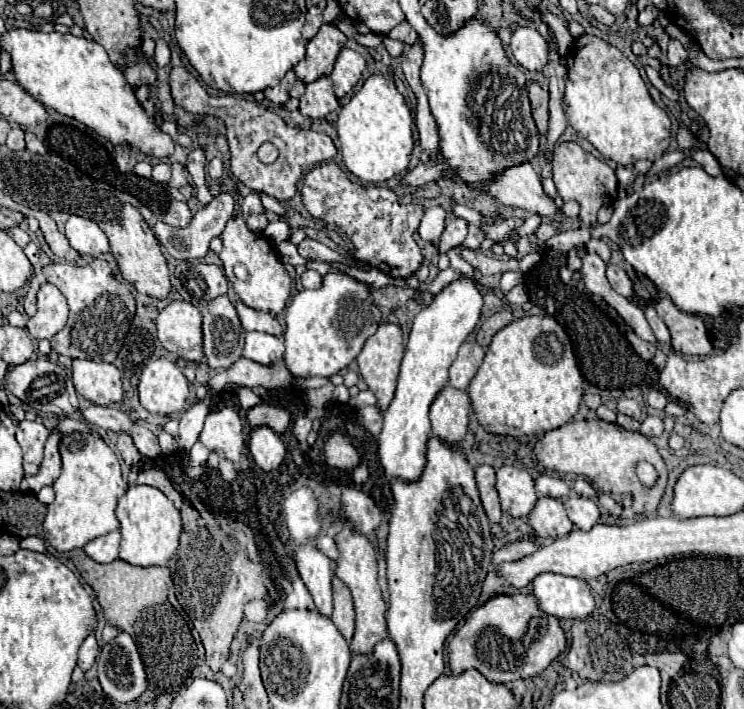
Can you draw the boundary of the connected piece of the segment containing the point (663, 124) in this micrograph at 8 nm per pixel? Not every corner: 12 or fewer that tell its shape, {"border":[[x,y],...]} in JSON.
{"border":[[596,35],[566,53],[568,123],[604,159],[656,161],[670,117]]}

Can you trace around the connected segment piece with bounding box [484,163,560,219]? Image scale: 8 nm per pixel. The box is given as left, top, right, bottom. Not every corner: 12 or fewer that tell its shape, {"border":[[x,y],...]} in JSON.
{"border":[[532,163],[508,167],[484,193],[506,207],[554,219]]}

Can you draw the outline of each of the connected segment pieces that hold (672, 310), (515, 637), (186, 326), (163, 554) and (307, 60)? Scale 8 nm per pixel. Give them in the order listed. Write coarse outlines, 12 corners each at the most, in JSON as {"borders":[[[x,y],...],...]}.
{"borders":[[[668,297],[656,311],[672,333],[672,347],[692,357],[712,351],[698,315],[680,311]],[[496,595],[448,643],[454,675],[540,675],[562,651],[534,595]],[[186,301],[158,315],[162,347],[202,361],[202,317]],[[132,485],[116,515],[120,559],[166,565],[182,533],[160,489]],[[324,23],[308,41],[306,57],[294,67],[312,83],[330,75],[346,35]]]}

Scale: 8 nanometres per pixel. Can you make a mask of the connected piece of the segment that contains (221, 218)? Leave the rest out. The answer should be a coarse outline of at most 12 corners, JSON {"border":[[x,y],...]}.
{"border":[[220,193],[188,227],[154,223],[154,235],[174,259],[200,259],[234,215]]}

